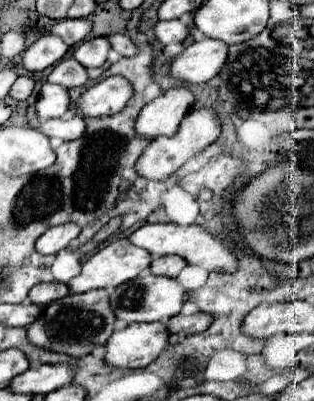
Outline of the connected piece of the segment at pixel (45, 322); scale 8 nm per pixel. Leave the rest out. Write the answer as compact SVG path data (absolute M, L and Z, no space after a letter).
M90 290L88 294L68 294L56 302L50 302L44 308L44 314L28 328L26 338L30 344L50 350L62 352L72 358L82 358L90 354L96 346L106 344L110 334L114 332L114 314L108 304L106 290Z

